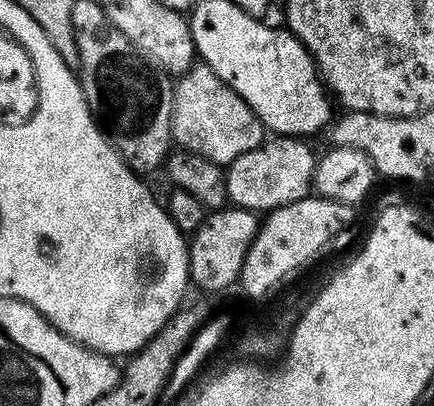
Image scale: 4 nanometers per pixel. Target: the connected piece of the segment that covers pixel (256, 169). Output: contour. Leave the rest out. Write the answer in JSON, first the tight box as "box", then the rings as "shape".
{"box":[224,136,318,214],"shape":[[[276,136],[265,139],[264,143],[254,150],[239,155],[225,169],[224,186],[227,199],[235,207],[264,214],[273,212],[276,208],[282,207],[283,204],[293,204],[295,200],[303,200],[305,196],[309,195],[310,189],[313,187],[318,159],[317,153],[312,153],[312,148],[308,144],[311,143],[304,138]]]}

